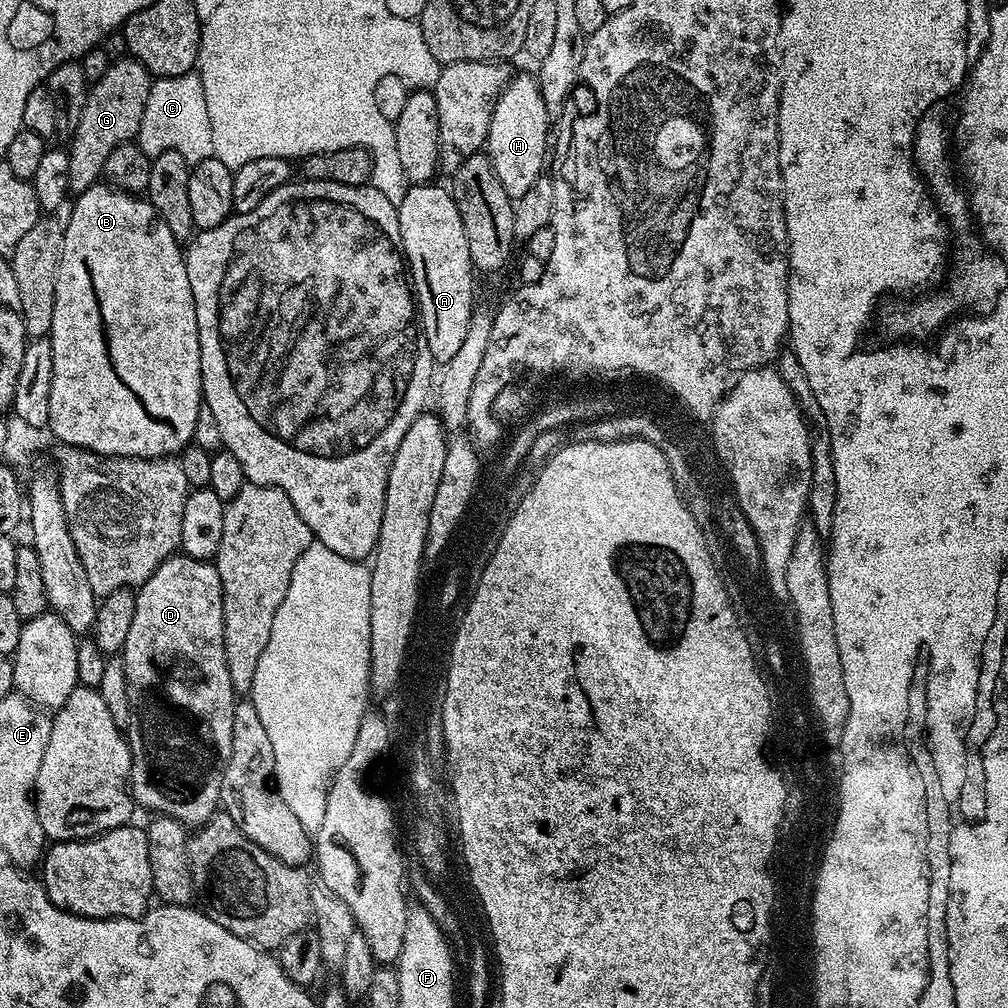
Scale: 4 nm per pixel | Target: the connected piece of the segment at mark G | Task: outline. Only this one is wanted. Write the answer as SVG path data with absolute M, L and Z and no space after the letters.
M123 58L112 63L106 74L102 74L100 81L89 87L86 106L82 106L82 118L70 138L69 144L72 145L67 145L66 148L70 158L70 182L73 193L84 192L91 184L97 183L103 177L106 158L110 158L110 154L114 154L118 146L135 141L139 137L142 114L146 110L146 98L152 89L153 79L152 73L146 70L146 66L131 58Z

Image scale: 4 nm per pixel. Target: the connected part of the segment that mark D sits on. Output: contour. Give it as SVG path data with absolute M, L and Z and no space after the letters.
M183 554L171 556L166 562L150 574L145 584L136 592L134 606L134 623L130 626L130 634L126 634L126 642L122 653L126 682L130 694L130 718L126 735L132 751L132 778L130 791L137 805L149 808L149 813L169 816L185 826L199 826L215 816L222 804L222 778L226 770L226 762L230 762L230 750L234 738L234 706L238 694L230 682L230 670L226 670L226 650L224 649L224 615L222 614L222 578L218 578L218 570L212 560L199 560Z

